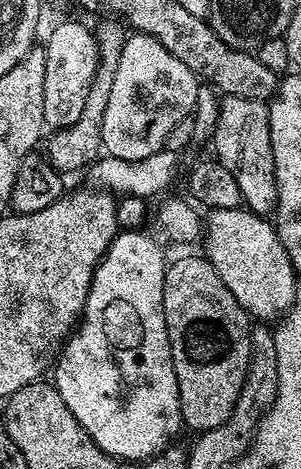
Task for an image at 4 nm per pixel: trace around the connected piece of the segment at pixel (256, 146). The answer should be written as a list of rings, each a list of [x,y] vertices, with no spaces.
[[[225,95],[219,100],[220,112],[210,143],[216,146],[215,158],[230,169],[238,183],[243,206],[256,215],[271,216],[278,201],[278,185],[274,169],[274,149],[270,141],[268,103],[263,99],[247,99]]]

